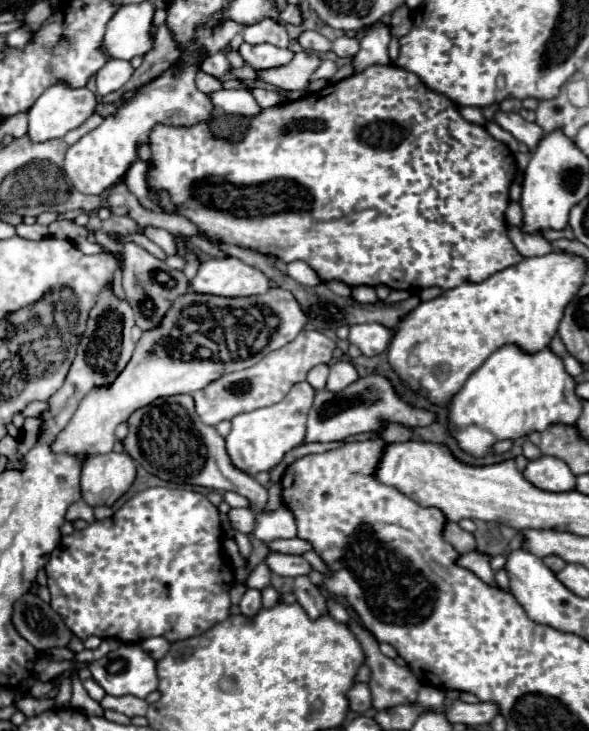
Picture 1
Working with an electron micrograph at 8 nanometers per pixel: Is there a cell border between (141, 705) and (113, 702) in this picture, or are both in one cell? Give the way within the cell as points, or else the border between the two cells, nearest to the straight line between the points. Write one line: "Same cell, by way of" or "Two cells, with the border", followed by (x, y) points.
Same cell, by way of (127, 700)

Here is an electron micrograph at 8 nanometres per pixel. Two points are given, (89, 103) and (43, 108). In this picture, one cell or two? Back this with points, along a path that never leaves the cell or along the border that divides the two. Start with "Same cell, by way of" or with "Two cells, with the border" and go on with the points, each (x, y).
Same cell, by way of (66, 107)

